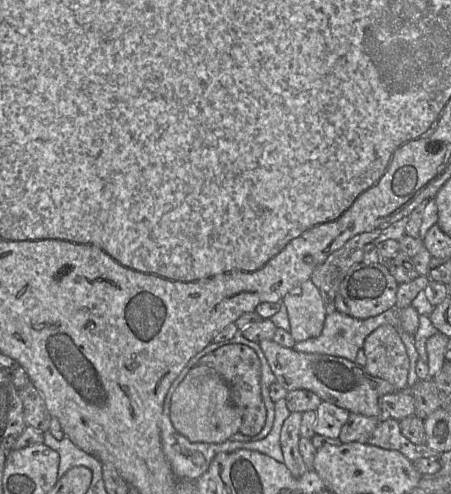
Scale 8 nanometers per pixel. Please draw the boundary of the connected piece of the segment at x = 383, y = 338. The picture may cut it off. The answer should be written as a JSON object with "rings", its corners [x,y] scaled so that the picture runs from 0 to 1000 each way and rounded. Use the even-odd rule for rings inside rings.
{"rings":[[[849,656],[820,674],[805,700],[814,753],[869,777],[880,791],[905,785],[909,727],[880,666]]]}

